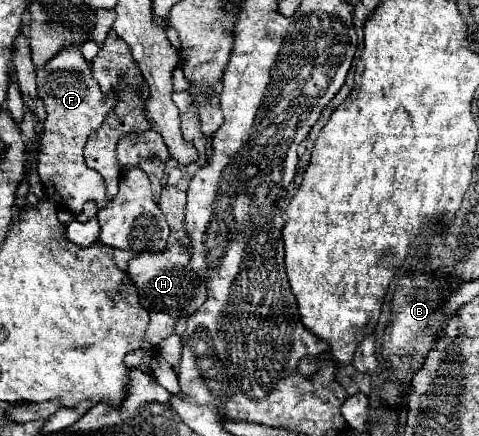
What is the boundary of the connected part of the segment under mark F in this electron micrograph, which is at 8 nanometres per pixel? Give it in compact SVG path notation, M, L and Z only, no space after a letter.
M66 47L38 69L38 93L44 99L48 117L44 123L44 137L36 171L48 199L70 211L82 211L82 205L90 199L102 207L108 205L110 201L106 199L104 181L100 175L96 175L96 171L86 167L82 149L90 133L104 123L116 99L112 99L112 93L100 93L100 87L92 77L92 67L84 61L80 47Z

